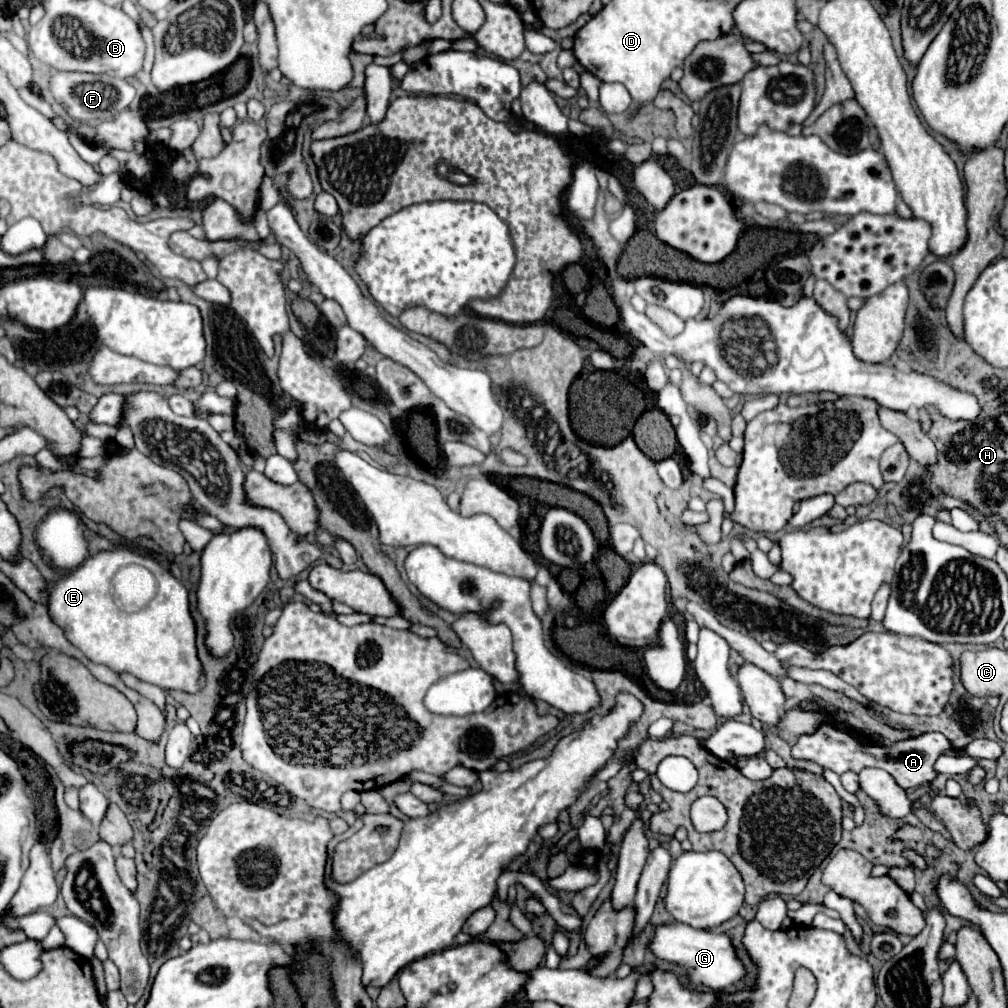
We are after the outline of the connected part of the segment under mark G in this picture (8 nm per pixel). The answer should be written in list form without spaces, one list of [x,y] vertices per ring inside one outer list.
[[[658,924],[658,926],[654,926],[654,934],[648,940],[646,948],[656,958],[684,968],[688,982],[692,986],[706,986],[714,992],[724,992],[730,986],[738,984],[746,976],[746,966],[736,956],[736,948],[728,934],[696,930],[688,924]]]

